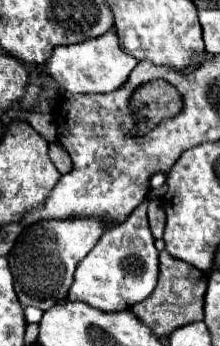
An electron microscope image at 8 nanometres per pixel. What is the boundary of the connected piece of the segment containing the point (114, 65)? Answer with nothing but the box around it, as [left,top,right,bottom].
[44,31,138,93]

